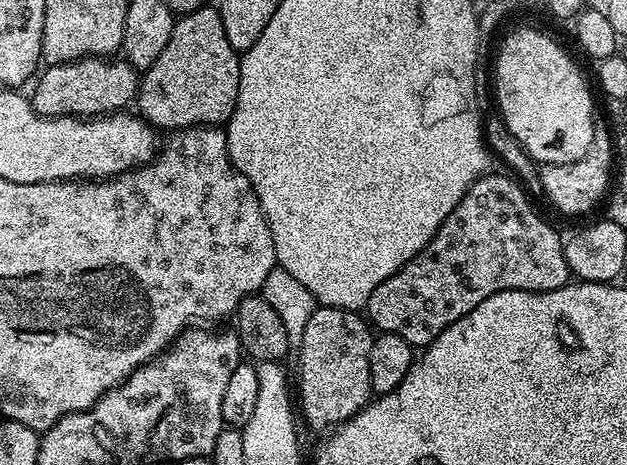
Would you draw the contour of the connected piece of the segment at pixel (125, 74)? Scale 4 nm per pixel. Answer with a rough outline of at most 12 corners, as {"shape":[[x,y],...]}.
{"shape":[[80,57],[40,70],[33,110],[104,117],[134,104],[124,59]]}

